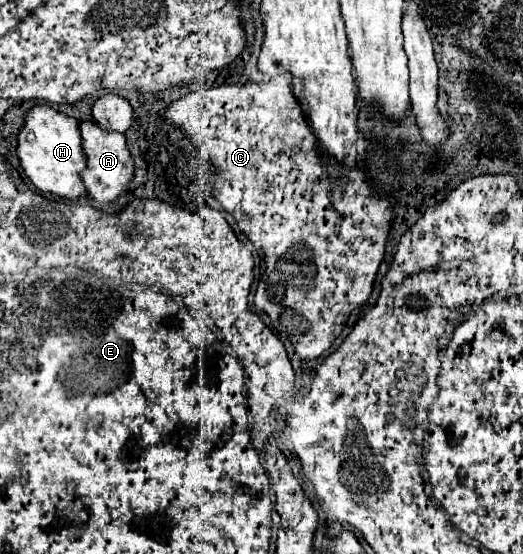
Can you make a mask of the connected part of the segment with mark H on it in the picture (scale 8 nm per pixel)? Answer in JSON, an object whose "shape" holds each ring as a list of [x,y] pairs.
{"shape":[[[47,104],[31,108],[25,118],[25,126],[19,134],[17,154],[27,178],[41,192],[49,192],[71,200],[87,194],[87,186],[83,182],[83,170],[87,168],[87,160],[83,154],[79,122],[75,122],[75,118],[57,112]]]}

